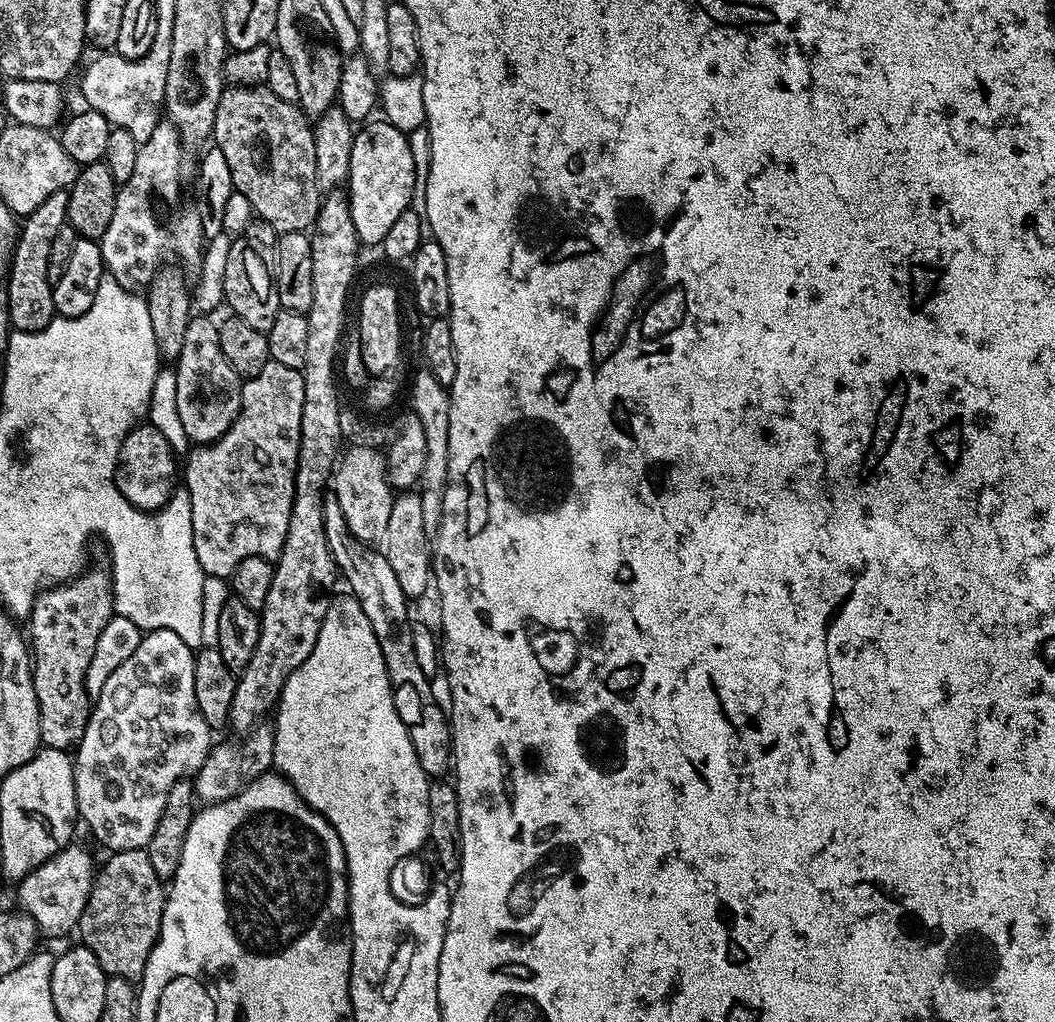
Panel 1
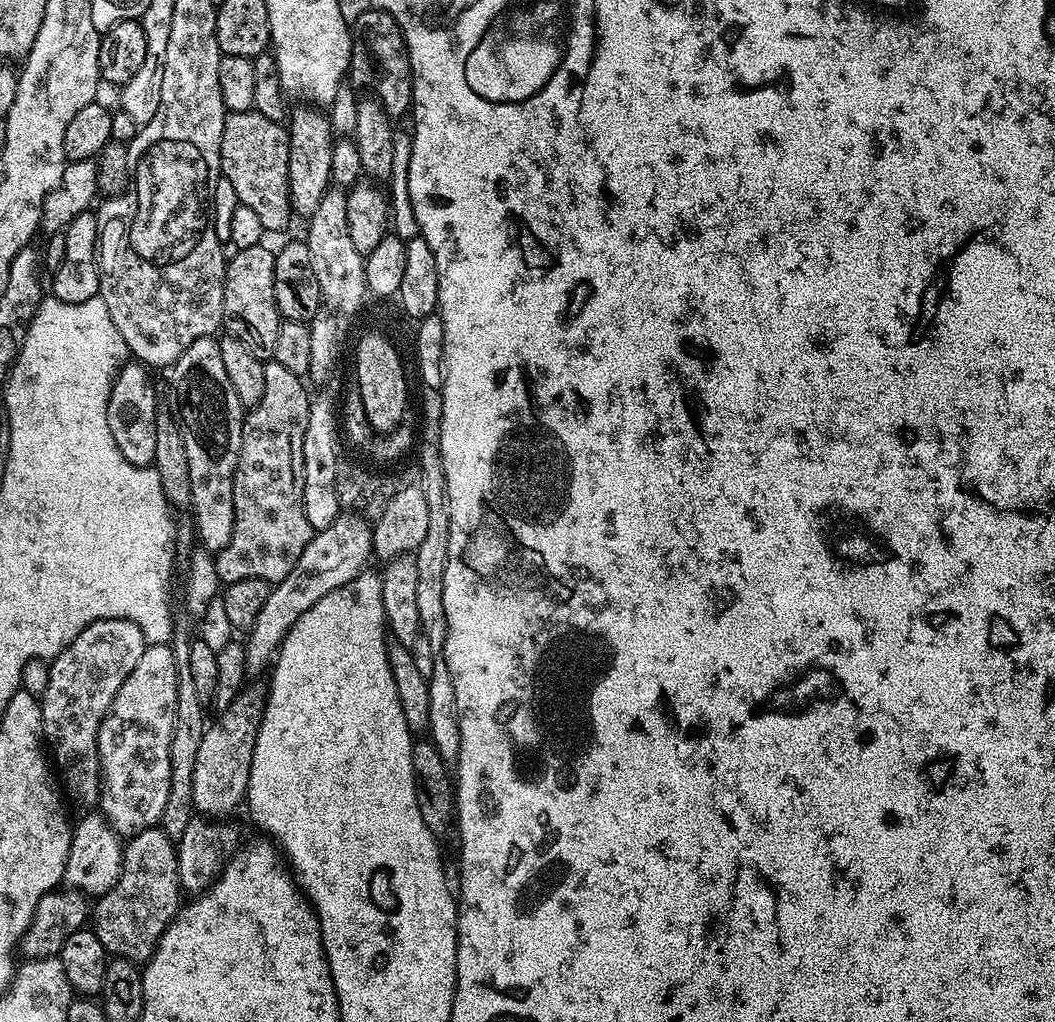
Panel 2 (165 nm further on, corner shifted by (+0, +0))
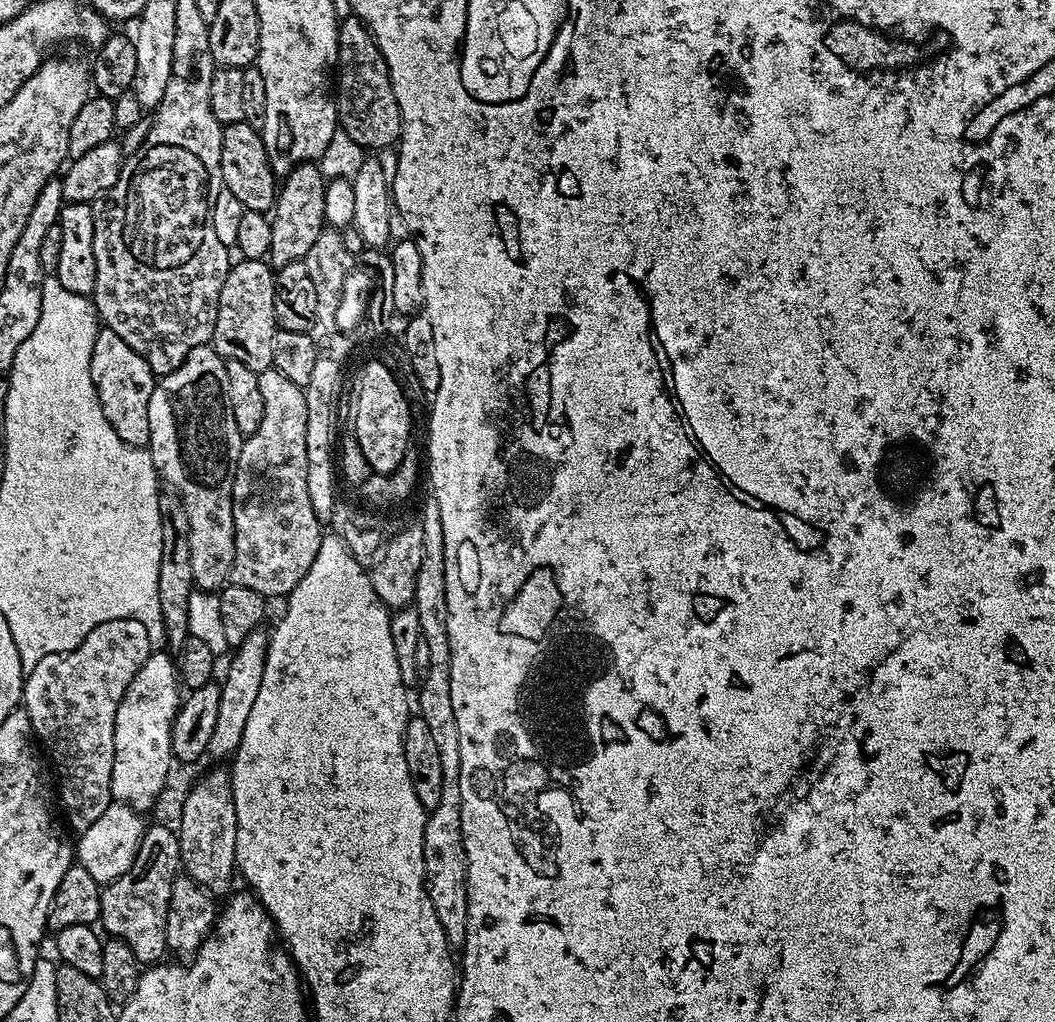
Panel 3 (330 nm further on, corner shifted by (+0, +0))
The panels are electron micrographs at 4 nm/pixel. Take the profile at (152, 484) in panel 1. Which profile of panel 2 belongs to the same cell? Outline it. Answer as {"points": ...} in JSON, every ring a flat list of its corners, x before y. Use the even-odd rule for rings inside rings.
{"points":[[139,362,125,363,116,373,110,398,106,406,106,422,110,426,110,434,114,434,114,446,126,458,126,462,141,466,154,465,154,450,156,449,157,431,156,402,158,393,148,377,149,369]]}

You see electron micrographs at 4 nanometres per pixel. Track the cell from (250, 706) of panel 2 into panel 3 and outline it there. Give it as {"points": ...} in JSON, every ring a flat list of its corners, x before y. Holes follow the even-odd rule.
{"points":[[216,766,213,772,208,772,192,789,188,792,188,797,184,800,184,813,180,816,180,828,178,827,178,835,180,837,180,862,183,871,188,875,194,882,198,882,207,892,211,892,213,897,224,898,229,895,230,889,233,887,232,884,232,872,237,871,236,867,236,835,238,834,238,814,235,810,234,798,232,797,232,778,229,769,224,766]]}

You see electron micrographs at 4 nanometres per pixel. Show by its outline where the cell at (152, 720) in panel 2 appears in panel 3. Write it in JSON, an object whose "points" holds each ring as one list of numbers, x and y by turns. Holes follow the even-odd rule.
{"points":[[156,650,146,658,146,662,142,662,142,670,134,674,134,682,130,682,122,702,119,703,114,726,114,770,111,772,111,792,116,802,96,819,94,826,90,826,90,830,79,833,74,844,74,856,79,867,84,868,86,874,90,874,90,878,94,878,94,882,102,886,111,884,119,876,126,874,126,870,130,870,130,866,136,861,138,846,144,837,146,820,143,820,134,809,142,812,153,806,164,788,171,764,174,764,172,719,180,707,182,685,178,675,177,661,173,657,171,660,167,654,169,655,167,651]]}

